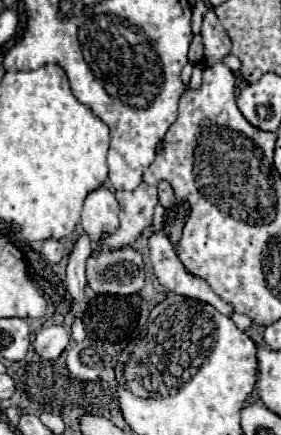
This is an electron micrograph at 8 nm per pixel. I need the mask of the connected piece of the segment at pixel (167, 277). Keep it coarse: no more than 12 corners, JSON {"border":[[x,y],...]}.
{"border":[[164,231],[148,239],[152,269],[162,287],[216,307],[232,306],[204,279],[184,269]]}

